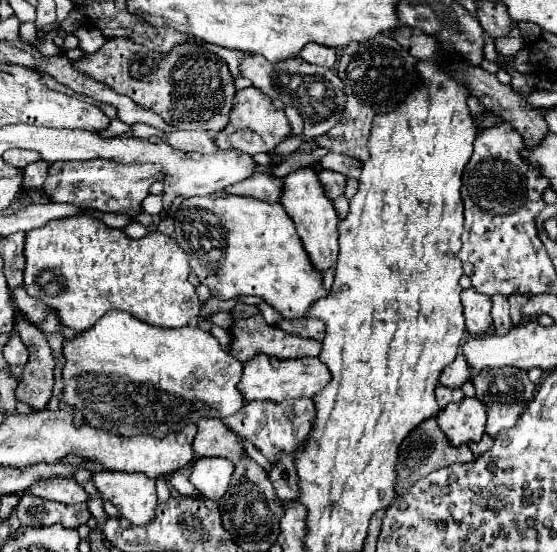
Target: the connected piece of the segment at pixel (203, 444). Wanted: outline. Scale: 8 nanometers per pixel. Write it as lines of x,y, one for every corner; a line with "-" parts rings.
202,419
198,423
198,433
194,437
196,457
204,455
222,455
230,461
236,461
244,449
236,441
236,433
218,419

